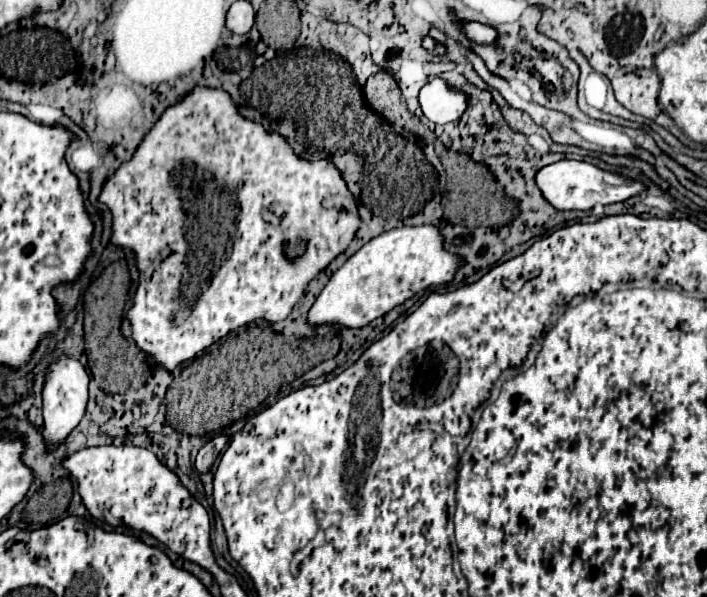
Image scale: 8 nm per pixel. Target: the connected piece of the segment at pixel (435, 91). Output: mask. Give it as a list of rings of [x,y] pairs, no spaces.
[[[433,78],[421,88],[419,102],[423,114],[431,122],[447,124],[461,118],[461,114],[467,110],[469,96],[455,86],[449,86],[443,78]]]

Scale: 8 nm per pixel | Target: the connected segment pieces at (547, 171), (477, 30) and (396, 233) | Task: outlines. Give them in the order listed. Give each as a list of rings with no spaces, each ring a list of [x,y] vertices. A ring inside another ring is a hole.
[[[561,160],[541,168],[537,172],[537,186],[541,188],[547,202],[551,202],[557,210],[591,210],[597,204],[607,206],[615,202],[625,202],[647,190],[643,182],[623,178],[617,172],[607,172],[589,162],[577,162],[577,160]]]
[[[469,22],[469,24],[463,26],[463,30],[465,30],[467,38],[473,40],[473,42],[477,42],[477,44],[493,44],[495,38],[497,38],[495,28],[479,24],[479,22]]]
[[[437,226],[393,228],[367,242],[331,276],[315,304],[309,308],[307,322],[311,326],[331,324],[337,328],[359,330],[375,318],[385,316],[395,306],[401,306],[417,292],[449,284],[463,264],[463,256],[445,250],[445,236]]]

